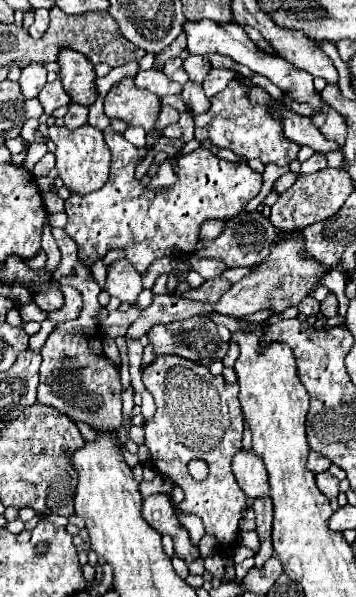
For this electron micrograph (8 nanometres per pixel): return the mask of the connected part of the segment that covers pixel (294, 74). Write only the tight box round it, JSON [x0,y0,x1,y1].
[184,20,324,114]

